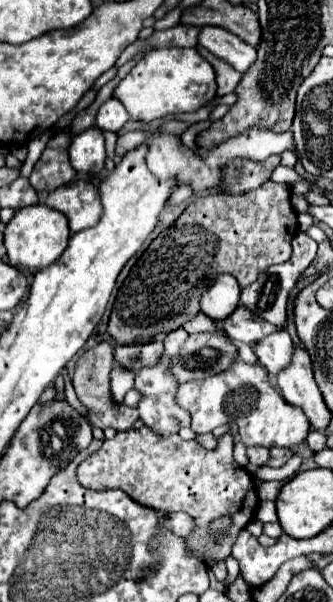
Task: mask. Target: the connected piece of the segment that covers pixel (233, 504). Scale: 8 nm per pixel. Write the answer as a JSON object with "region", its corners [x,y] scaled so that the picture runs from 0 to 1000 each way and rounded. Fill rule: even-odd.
{"region":[[[441,708],[351,718],[345,728],[315,731],[285,754],[261,757],[237,771],[231,797],[243,807],[273,814],[369,814],[411,837],[459,847],[562,850],[586,867],[568,914],[622,940],[676,934],[694,924],[694,907],[706,904],[718,884],[766,860],[778,834],[760,791],[700,764],[694,718],[664,724],[664,741],[652,741],[652,748],[622,748],[586,731],[562,734],[538,721],[483,724]],[[670,854],[694,854],[694,860],[706,860],[706,880],[682,887],[682,900],[670,900],[670,907],[634,907],[622,874],[634,860],[664,860]]]}

